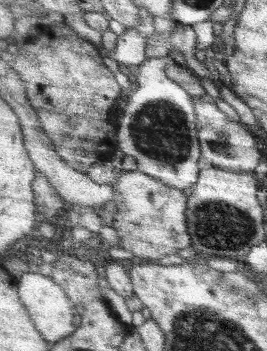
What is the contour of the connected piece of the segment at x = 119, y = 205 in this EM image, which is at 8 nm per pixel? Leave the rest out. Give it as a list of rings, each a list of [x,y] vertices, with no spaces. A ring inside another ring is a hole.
[[[139,169],[123,172],[115,187],[112,226],[120,237],[120,248],[140,259],[158,261],[192,247],[192,234],[188,229],[188,195],[184,189],[170,187]]]

